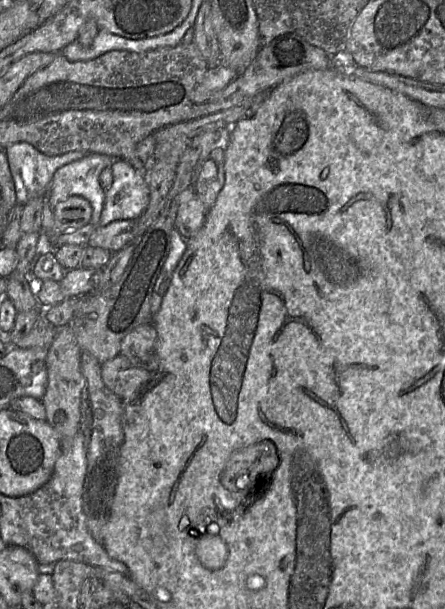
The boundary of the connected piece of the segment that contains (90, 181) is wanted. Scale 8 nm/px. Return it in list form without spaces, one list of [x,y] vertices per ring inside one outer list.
[[[90,153],[57,169],[48,194],[48,206],[53,210],[68,197],[81,196],[92,206],[89,223],[98,226],[106,192],[100,185],[99,176],[103,169],[111,167],[114,160],[114,157],[105,154]]]

